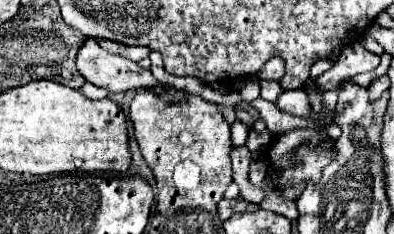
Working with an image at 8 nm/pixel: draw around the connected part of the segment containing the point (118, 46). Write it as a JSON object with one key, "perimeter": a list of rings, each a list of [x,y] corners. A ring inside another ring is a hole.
{"perimeter":[[[86,39],[84,47],[78,51],[76,67],[78,67],[78,71],[82,73],[82,77],[88,83],[94,83],[96,87],[104,87],[110,93],[128,93],[128,91],[136,93],[136,91],[150,89],[150,91],[154,91],[156,95],[162,97],[162,95],[166,95],[166,87],[162,83],[158,83],[150,71],[146,71],[138,63],[134,63],[134,61],[140,61],[140,59],[144,59],[148,55],[150,55],[150,49],[146,49],[146,47],[126,47],[122,43],[114,43],[114,41],[104,41],[102,39],[102,49],[100,49],[96,39]],[[116,55],[120,55],[120,57],[116,57]]]}

